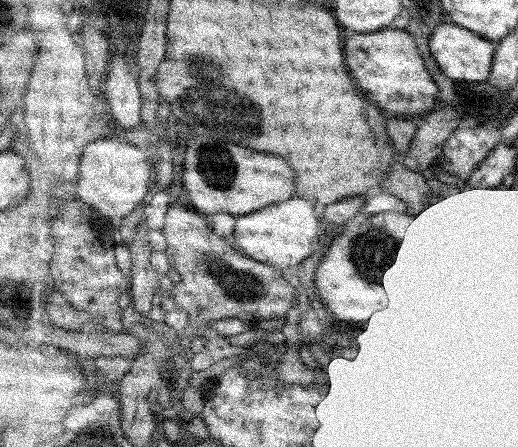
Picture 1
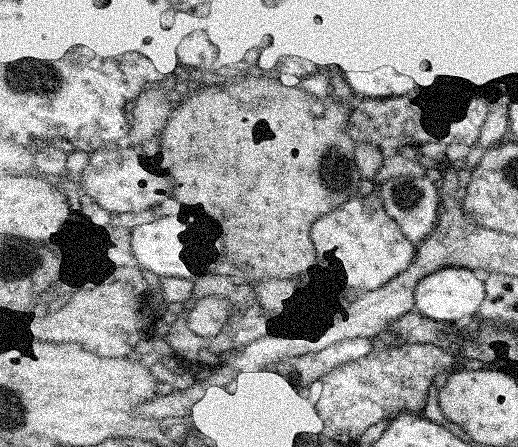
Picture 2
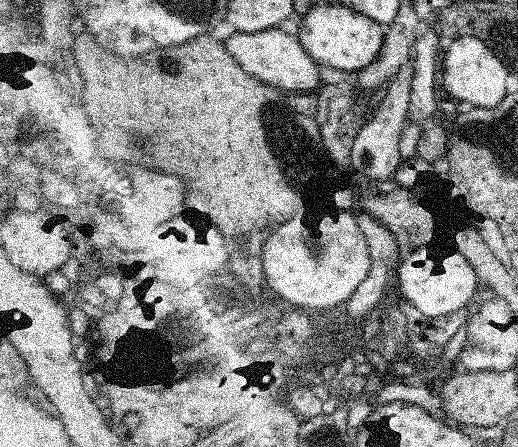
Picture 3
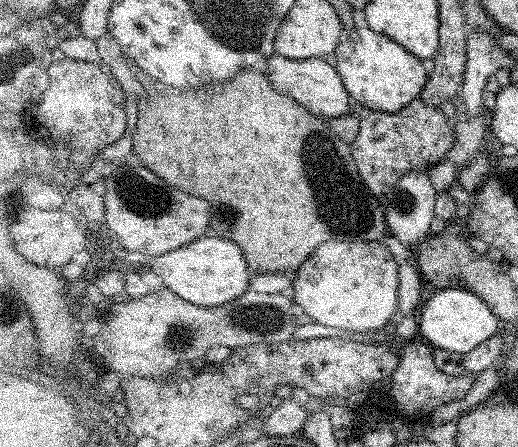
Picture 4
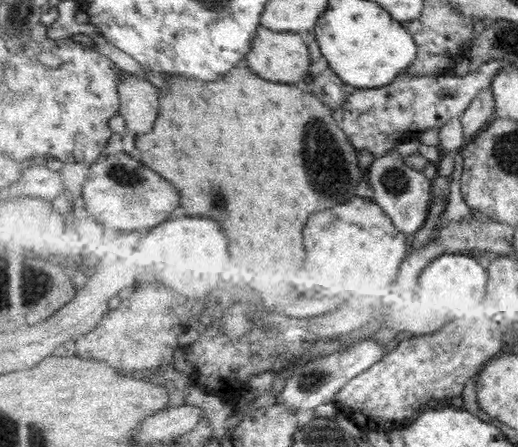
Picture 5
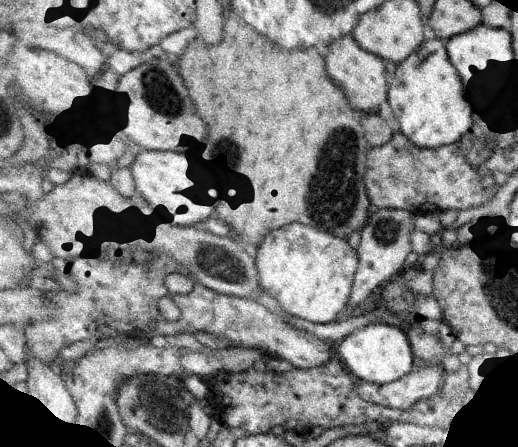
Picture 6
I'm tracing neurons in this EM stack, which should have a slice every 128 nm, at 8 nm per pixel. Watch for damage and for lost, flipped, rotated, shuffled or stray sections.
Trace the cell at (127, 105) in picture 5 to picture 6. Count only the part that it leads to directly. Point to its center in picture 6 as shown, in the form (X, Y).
(209, 26)

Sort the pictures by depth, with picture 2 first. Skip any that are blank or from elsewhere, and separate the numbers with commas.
2, 5, 6, 4, 3, 1

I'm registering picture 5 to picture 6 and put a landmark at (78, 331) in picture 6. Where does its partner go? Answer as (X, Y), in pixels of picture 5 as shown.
(209, 423)

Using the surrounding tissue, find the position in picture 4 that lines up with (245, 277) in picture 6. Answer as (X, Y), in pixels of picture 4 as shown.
(302, 318)

